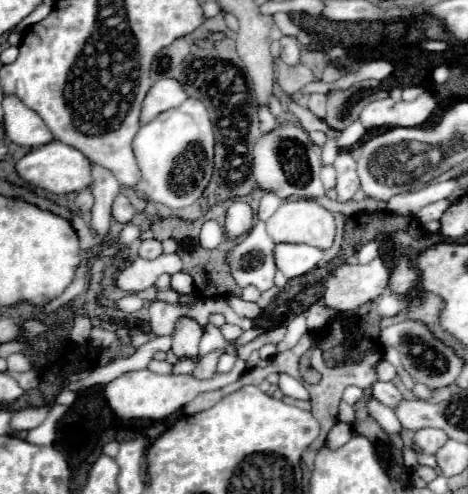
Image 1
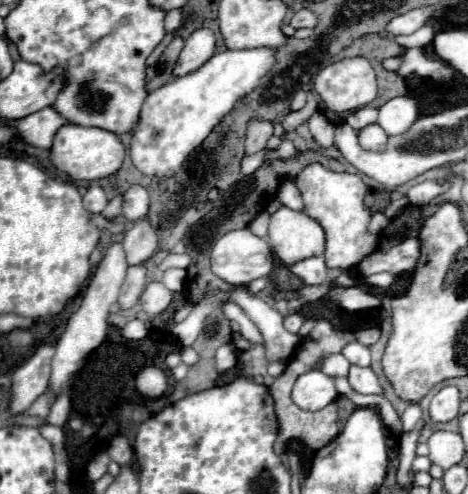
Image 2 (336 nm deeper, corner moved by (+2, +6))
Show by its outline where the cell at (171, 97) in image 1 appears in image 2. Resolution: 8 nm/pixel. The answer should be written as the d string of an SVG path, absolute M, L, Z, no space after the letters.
M200 28L200 30L192 32L174 66L174 76L176 78L186 76L186 74L198 70L206 60L210 60L210 56L214 56L214 52L216 52L214 42L216 42L214 32L208 28Z

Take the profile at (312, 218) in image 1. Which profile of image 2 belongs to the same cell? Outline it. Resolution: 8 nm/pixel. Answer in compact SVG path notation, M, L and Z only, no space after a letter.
M282 206L270 218L268 242L276 256L290 266L310 256L322 256L326 248L326 234L318 220Z

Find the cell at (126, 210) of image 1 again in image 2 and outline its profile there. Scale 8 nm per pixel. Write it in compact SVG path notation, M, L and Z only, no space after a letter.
M130 186L124 192L122 216L130 222L136 222L148 214L148 192L142 186Z

